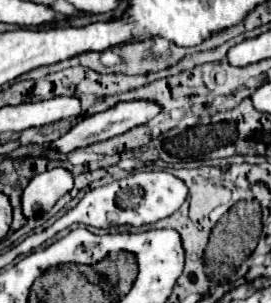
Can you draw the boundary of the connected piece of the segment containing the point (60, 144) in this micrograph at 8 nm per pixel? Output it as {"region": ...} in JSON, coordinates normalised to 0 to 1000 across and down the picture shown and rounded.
{"region":[[[439,337],[395,370],[284,403],[247,442],[188,469],[181,488],[218,508],[247,508],[284,488],[314,488],[328,475],[454,442],[513,409],[535,409],[572,376],[587,376],[587,350],[565,337]]]}

